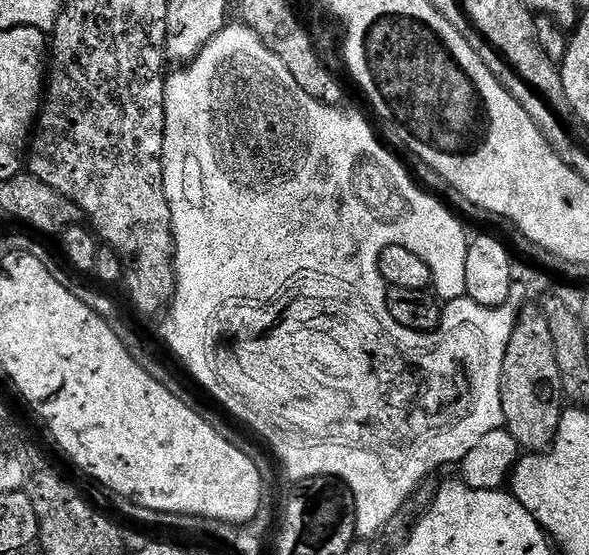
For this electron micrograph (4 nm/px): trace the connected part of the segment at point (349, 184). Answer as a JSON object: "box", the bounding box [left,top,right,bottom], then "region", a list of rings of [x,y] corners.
{"box":[160,23,524,539],"region":[[[234,23],[227,24],[225,29],[221,29],[220,32],[206,44],[204,51],[200,51],[200,55],[196,55],[193,61],[179,69],[182,69],[179,73],[171,72],[166,78],[166,102],[164,103],[166,130],[164,131],[164,151],[162,152],[164,191],[168,195],[168,207],[172,211],[172,227],[174,228],[174,274],[176,275],[176,287],[174,288],[174,298],[165,314],[165,317],[167,317],[160,329],[160,333],[165,343],[186,365],[191,375],[202,384],[232,416],[248,425],[256,434],[260,435],[274,448],[275,454],[273,453],[273,456],[275,458],[278,456],[279,459],[282,460],[282,465],[286,468],[287,475],[295,477],[295,482],[301,483],[308,477],[337,477],[338,480],[345,483],[352,491],[354,502],[356,503],[356,534],[362,539],[373,539],[372,537],[376,536],[377,533],[401,511],[402,504],[413,495],[413,485],[418,484],[419,481],[428,476],[433,469],[438,469],[441,465],[450,465],[453,461],[454,464],[461,463],[468,455],[468,451],[472,451],[472,447],[476,447],[476,443],[480,443],[480,439],[484,439],[484,435],[489,435],[490,432],[505,426],[506,420],[504,419],[504,411],[502,410],[502,368],[504,367],[504,355],[508,347],[508,339],[512,335],[515,323],[518,321],[518,314],[521,313],[524,308],[524,300],[522,301],[521,297],[523,294],[518,291],[511,292],[510,298],[496,309],[484,307],[468,296],[458,298],[455,301],[445,302],[442,311],[442,321],[438,324],[437,329],[432,330],[430,333],[420,333],[416,329],[400,327],[400,323],[396,323],[396,319],[392,319],[392,315],[388,312],[388,286],[386,280],[380,275],[380,255],[390,246],[405,247],[415,255],[420,255],[420,259],[424,259],[424,263],[428,263],[430,273],[438,273],[438,277],[462,277],[462,273],[466,273],[468,247],[471,242],[471,238],[469,236],[466,237],[466,229],[463,226],[465,224],[443,202],[427,190],[424,190],[413,179],[407,166],[405,169],[380,143],[371,125],[362,114],[356,111],[345,113],[342,107],[338,105],[325,105],[322,101],[312,99],[312,95],[308,95],[308,91],[304,91],[304,87],[300,87],[296,83],[296,79],[292,79],[292,71],[288,71],[288,67],[284,67],[280,55],[273,53],[247,25],[241,23],[235,23],[235,25]]]}

